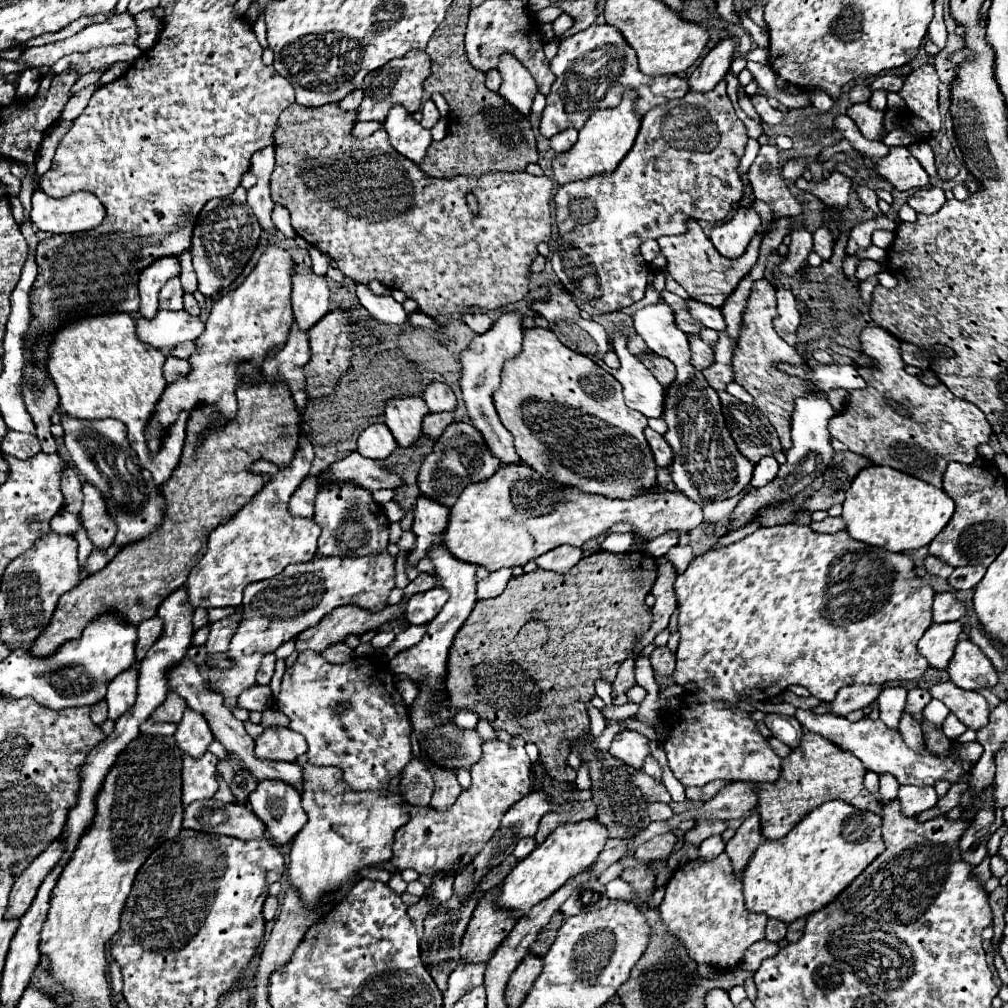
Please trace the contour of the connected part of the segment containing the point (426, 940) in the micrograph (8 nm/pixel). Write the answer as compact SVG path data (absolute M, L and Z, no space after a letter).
M477 889L475 895L469 899L469 901L461 901L457 899L455 895L447 901L445 907L439 907L435 911L435 915L427 915L425 919L425 935L423 935L423 941L421 941L421 959L423 959L423 965L425 969L431 973L431 977L435 979L439 991L445 991L447 989L447 979L449 979L449 973L455 969L455 965L461 961L459 957L459 945L461 945L461 937L463 937L463 931L471 919L471 913L479 901L483 893Z

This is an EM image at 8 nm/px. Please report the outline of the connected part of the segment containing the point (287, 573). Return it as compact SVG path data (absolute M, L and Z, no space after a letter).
M387 551L379 555L365 555L365 557L315 557L309 563L295 563L285 567L285 571L281 575L275 575L273 579L249 583L243 591L243 619L227 649L227 659L231 667L227 669L209 667L209 679L207 679L209 689L223 697L227 709L235 709L241 691L255 685L255 673L265 653L275 651L283 641L299 635L307 627L317 625L323 615L327 615L339 605L357 603L369 611L379 611L379 607L387 605L387 595L393 587L395 587L395 561Z

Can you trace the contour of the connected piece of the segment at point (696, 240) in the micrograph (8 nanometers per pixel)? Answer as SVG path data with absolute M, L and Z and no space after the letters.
M757 201L755 207L757 207L757 213L761 215L763 225L759 227L757 235L751 239L747 251L737 259L725 259L723 255L719 255L719 251L713 247L711 239L703 233L701 225L695 219L687 219L687 223L685 223L687 233L657 239L657 243L661 247L661 253L667 259L667 273L687 289L691 299L697 299L697 301L713 305L713 307L721 307L725 303L725 299L733 293L737 283L751 271L751 267L755 265L757 255L759 255L759 243L761 243L759 233L763 231L765 223L769 223L769 219L771 219L771 207L769 205L763 205L761 201Z

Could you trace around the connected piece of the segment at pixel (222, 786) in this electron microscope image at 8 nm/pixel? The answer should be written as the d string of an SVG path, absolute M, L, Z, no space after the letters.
M217 775L217 783L219 783L219 789L217 789L217 793L215 793L215 799L223 801L223 803L233 801L233 795L231 795L231 791L229 791L229 785L223 781L221 775Z

